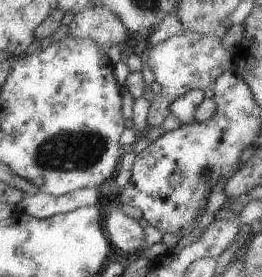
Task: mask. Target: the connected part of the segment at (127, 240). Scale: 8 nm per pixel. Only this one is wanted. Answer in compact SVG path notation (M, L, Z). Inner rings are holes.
M114 208L109 213L104 229L112 249L117 247L135 256L146 247L143 227L136 219L126 216L122 210Z

